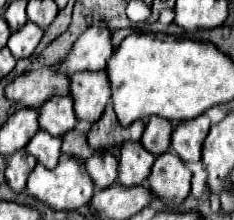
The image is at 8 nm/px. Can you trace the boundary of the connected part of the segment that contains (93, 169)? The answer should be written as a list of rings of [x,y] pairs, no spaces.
[[[98,149],[90,159],[86,159],[86,169],[98,187],[110,187],[116,183],[116,165],[118,157],[108,149]]]

